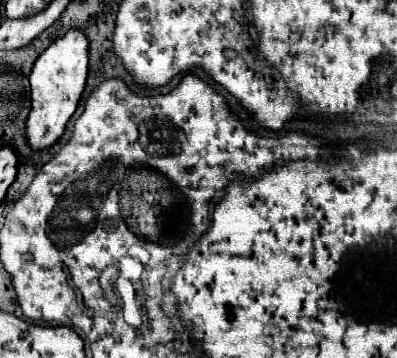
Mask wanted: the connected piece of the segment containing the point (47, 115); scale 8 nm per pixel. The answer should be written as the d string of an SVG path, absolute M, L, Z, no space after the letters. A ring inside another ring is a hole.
M70 29L36 59L30 73L32 111L26 121L26 135L32 149L44 149L56 143L76 111L88 77L88 45L88 37L80 29Z

